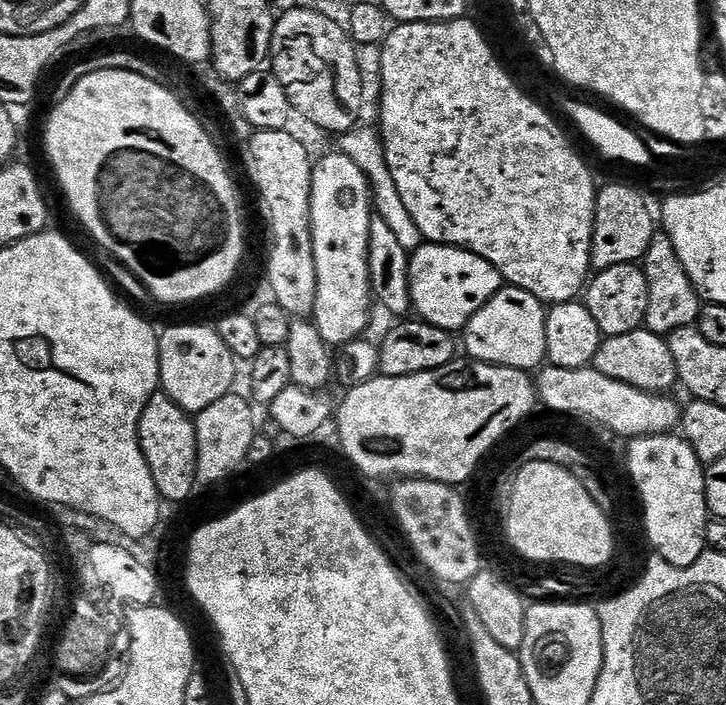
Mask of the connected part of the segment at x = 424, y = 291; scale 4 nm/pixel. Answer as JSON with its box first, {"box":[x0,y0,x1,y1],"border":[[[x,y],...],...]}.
{"box":[410,242,501,333],"border":[[[424,242],[411,253],[410,298],[412,307],[415,315],[420,315],[417,317],[423,323],[432,324],[435,328],[442,328],[451,333],[464,329],[470,322],[470,318],[474,318],[474,314],[478,314],[478,310],[482,310],[482,306],[486,306],[486,302],[490,302],[490,298],[494,298],[494,294],[500,291],[501,287],[500,271],[490,266],[490,262],[486,262],[478,254],[467,252],[465,248],[452,248],[448,244]]]}

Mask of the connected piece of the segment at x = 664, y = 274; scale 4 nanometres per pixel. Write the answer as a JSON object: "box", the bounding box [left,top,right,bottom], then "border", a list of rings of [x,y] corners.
{"box":[642,234,702,338],"border":[[[657,234],[652,237],[642,267],[648,287],[648,309],[644,319],[648,331],[667,338],[674,330],[693,327],[700,316],[702,297],[690,282],[682,262],[678,262],[678,254],[674,254],[674,246],[668,236]]]}

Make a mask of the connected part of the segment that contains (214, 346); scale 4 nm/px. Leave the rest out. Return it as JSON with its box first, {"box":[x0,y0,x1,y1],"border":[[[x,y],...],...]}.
{"box":[159,324,236,414],"border":[[[180,324],[177,328],[168,328],[159,333],[160,341],[160,388],[163,395],[169,396],[183,412],[195,414],[214,406],[223,396],[233,391],[232,383],[236,380],[236,357],[226,350],[226,342],[216,333],[215,327],[207,328],[204,324]]]}

